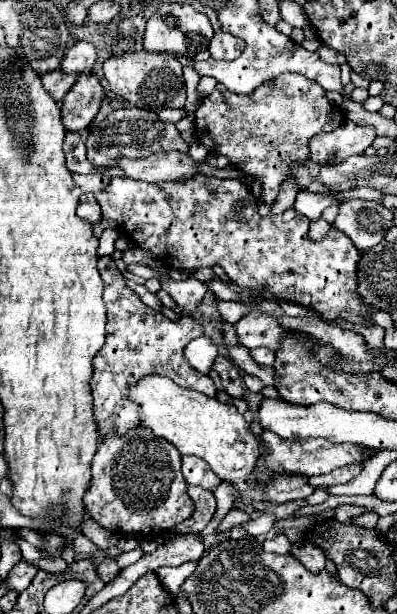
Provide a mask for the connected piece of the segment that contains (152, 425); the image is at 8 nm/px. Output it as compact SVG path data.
M159 375L141 377L135 385L129 385L127 397L141 407L141 425L173 443L181 455L205 459L223 481L231 481L239 491L257 487L255 465L263 457L263 449L259 437L249 431L249 425L235 405L221 403L199 391L181 389L169 377Z

